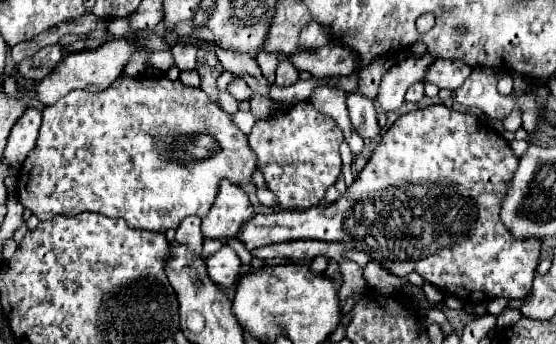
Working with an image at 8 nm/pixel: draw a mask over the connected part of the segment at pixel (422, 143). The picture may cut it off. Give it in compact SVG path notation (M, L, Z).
M442 104L412 110L402 114L386 130L370 160L338 202L326 208L316 206L300 212L256 214L242 224L236 238L246 246L246 250L298 238L348 242L356 250L364 250L386 272L394 276L418 272L426 282L438 286L444 294L458 296L466 304L488 302L496 296L504 296L508 300L522 298L530 292L536 276L540 240L516 240L498 216L504 182L510 180L516 166L518 158L510 150L510 144L476 116L456 112Z

